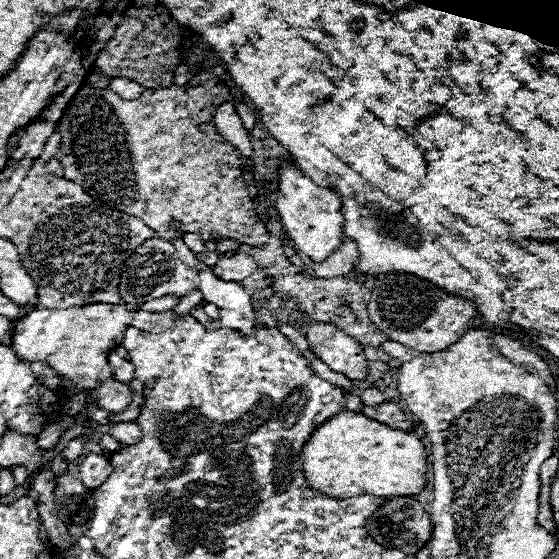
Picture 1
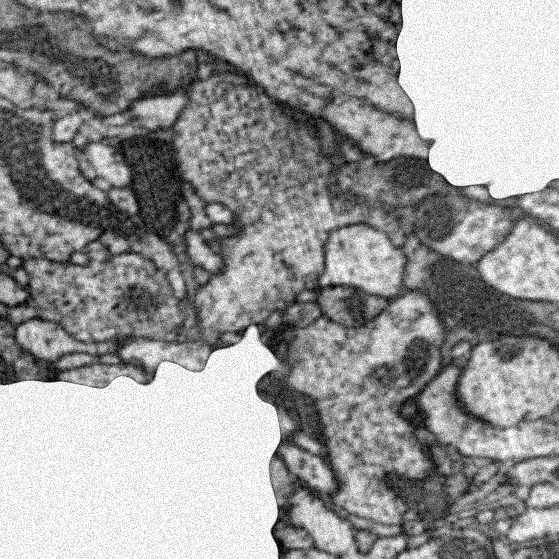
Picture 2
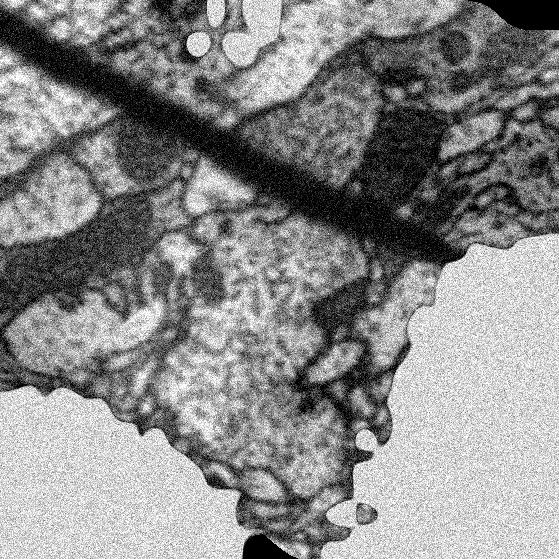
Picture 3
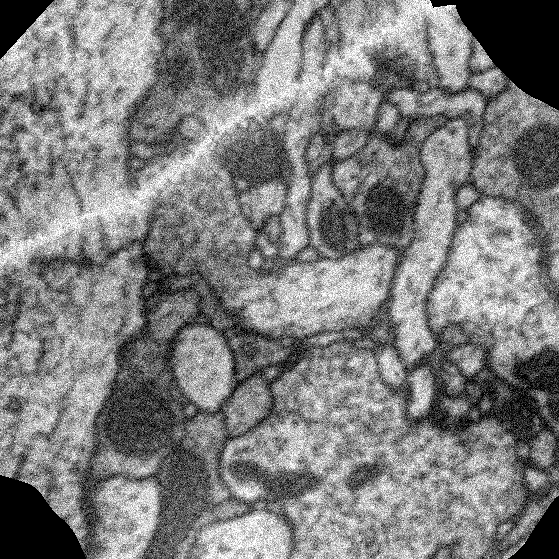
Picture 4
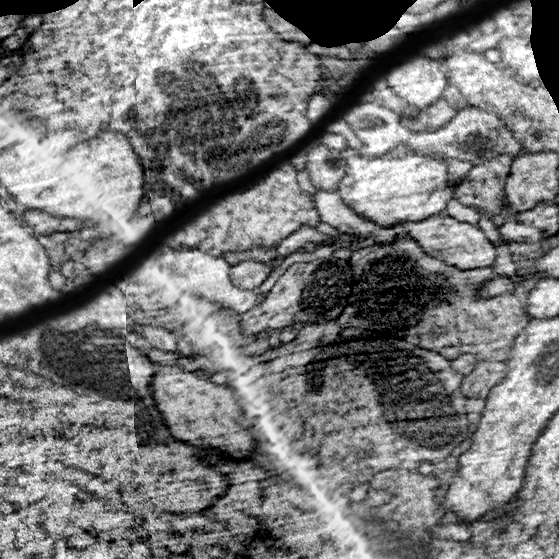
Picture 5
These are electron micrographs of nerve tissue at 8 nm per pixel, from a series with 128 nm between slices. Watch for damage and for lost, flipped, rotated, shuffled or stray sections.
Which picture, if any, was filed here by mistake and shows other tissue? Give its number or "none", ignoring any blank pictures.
none

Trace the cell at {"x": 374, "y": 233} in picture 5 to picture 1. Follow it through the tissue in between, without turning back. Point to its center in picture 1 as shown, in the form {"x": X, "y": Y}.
{"x": 122, "y": 371}

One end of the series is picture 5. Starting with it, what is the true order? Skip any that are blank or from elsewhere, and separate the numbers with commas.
5, 1, 4, 3, 2

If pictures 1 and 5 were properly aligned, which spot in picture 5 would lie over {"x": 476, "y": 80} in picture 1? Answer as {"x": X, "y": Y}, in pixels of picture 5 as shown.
{"x": 70, "y": 529}

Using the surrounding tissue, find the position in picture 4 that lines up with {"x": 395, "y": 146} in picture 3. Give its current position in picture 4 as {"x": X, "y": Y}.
{"x": 248, "y": 152}

